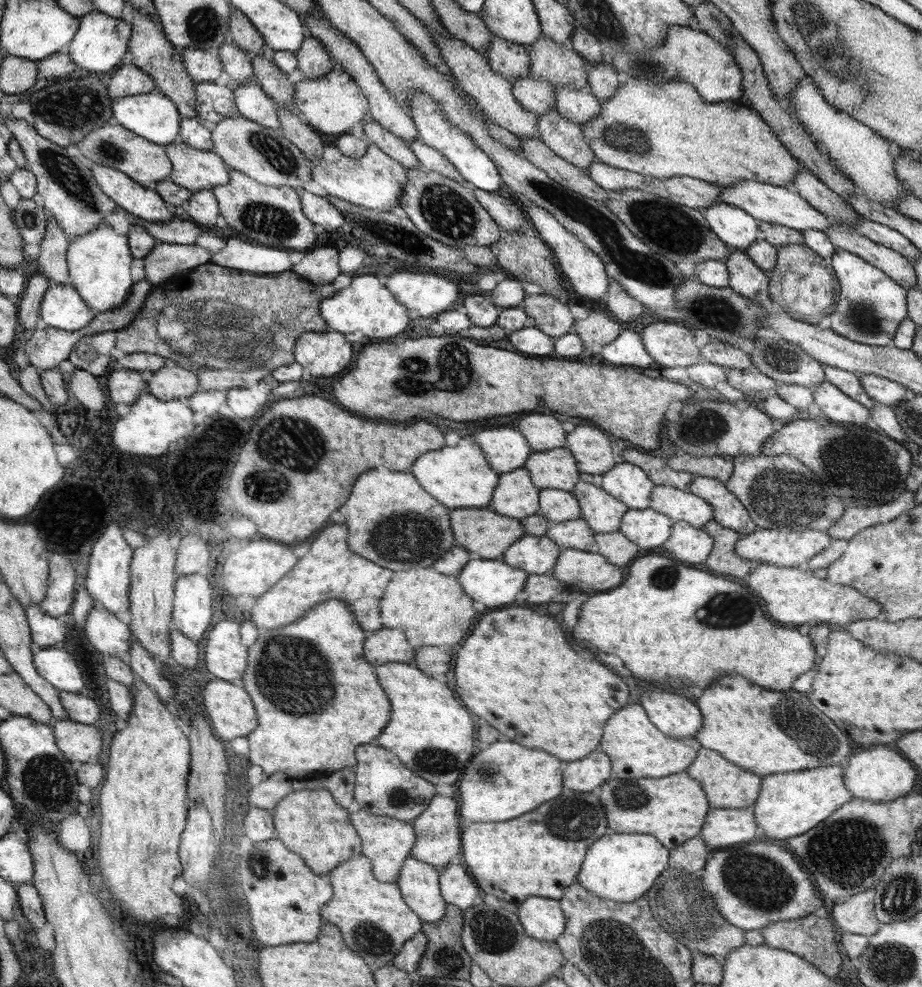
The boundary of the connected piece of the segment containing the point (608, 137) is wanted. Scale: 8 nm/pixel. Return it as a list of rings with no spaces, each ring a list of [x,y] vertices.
[[[622,78],[614,96],[603,103],[604,108],[596,119],[579,125],[598,160],[586,172],[590,172],[591,179],[607,191],[646,189],[645,176],[659,179],[687,176],[719,187],[732,186],[739,180],[785,187],[793,182],[802,165],[750,106],[734,101],[710,104],[687,82],[671,80],[658,84],[638,78]]]

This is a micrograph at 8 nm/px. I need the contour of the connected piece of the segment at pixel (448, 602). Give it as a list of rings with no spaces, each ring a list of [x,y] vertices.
[[[433,567],[394,571],[381,601],[381,621],[386,628],[400,629],[417,650],[422,646],[449,647],[460,644],[474,622],[476,610],[456,576],[446,576]]]

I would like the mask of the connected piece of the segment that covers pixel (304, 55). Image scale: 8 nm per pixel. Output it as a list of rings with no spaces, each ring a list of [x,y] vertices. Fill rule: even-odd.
[[[306,34],[305,40],[297,54],[297,68],[304,78],[320,78],[328,74],[337,65],[321,39],[316,40]]]

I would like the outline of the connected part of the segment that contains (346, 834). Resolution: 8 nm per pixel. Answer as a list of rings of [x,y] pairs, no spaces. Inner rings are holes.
[[[306,789],[291,792],[278,802],[278,806],[274,808],[272,814],[274,814],[274,829],[278,833],[278,840],[285,843],[290,850],[297,851],[305,859],[309,868],[318,875],[329,875],[342,862],[349,861],[354,853],[361,853],[363,840],[358,835],[357,828],[354,827],[351,815],[346,808],[340,806],[329,790]]]

